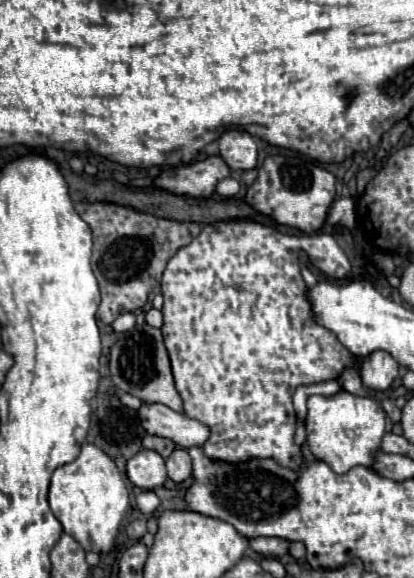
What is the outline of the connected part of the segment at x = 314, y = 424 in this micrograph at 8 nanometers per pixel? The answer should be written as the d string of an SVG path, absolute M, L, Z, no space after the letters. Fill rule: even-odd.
M338 390L334 396L308 396L306 406L306 444L318 460L324 460L338 474L348 472L352 466L372 466L372 452L380 448L386 432L384 410L374 398Z

